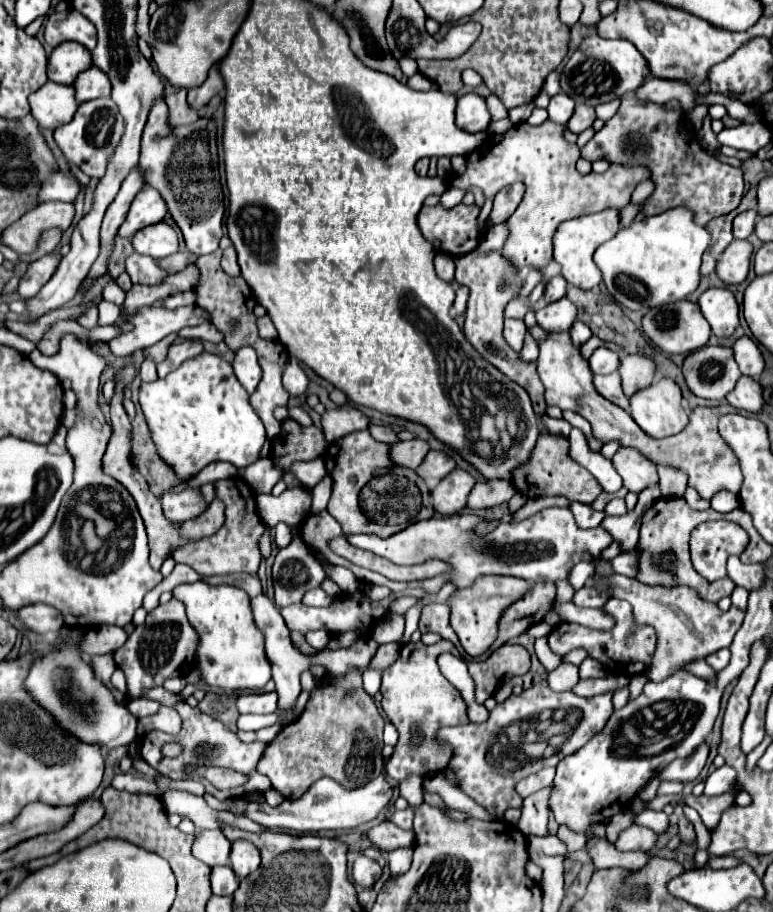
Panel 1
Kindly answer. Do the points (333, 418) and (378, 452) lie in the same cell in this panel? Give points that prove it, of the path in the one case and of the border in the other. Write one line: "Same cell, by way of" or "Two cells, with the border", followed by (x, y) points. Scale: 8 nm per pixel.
Two cells, with the border (329, 444), (350, 433), (354, 433), (354, 431), (368, 429)

